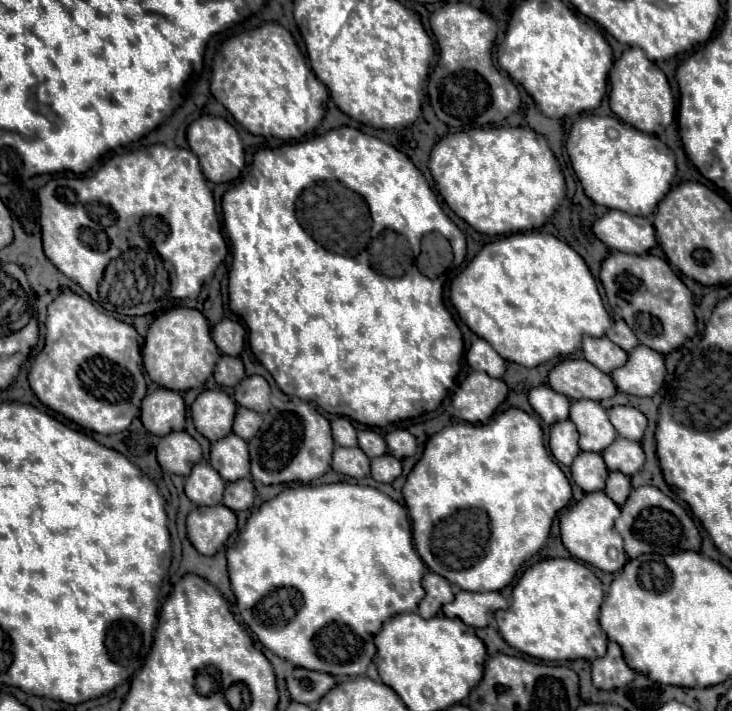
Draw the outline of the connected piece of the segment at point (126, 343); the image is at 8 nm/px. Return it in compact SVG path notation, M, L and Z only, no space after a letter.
M63 292L47 308L45 348L31 366L31 390L53 412L99 432L117 434L139 416L147 384L141 372L137 330L97 310L91 300Z

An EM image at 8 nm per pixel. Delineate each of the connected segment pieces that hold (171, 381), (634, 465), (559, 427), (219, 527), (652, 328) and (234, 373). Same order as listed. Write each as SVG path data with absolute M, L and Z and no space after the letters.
M173 308L149 326L145 346L143 346L143 366L149 378L161 388L175 392L185 392L189 388L199 388L211 376L213 366L219 358L219 350L209 334L207 318L193 308Z
M617 438L601 456L611 472L621 472L625 476L637 474L645 462L645 454L639 442L625 438Z
M563 420L551 426L549 434L549 450L557 458L557 462L569 466L573 458L581 452L577 444L577 428L571 420Z
M199 506L187 516L187 538L203 556L213 556L237 528L235 514L219 506Z
M611 252L601 266L599 274L611 310L621 316L629 328L633 328L637 340L655 352L669 354L677 350L687 338L695 336L695 312L693 296L689 288L679 280L671 266L657 256Z
M221 356L215 366L215 374L213 374L219 386L237 386L243 380L243 376L245 376L243 362L231 356Z

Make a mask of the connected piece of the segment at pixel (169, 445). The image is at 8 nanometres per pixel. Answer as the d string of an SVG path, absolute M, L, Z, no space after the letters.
M171 432L157 444L157 462L163 470L187 476L201 460L201 446L187 432Z

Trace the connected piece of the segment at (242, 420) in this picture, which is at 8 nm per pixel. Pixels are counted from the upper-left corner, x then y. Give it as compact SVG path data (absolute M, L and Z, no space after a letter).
M237 408L237 414L235 414L235 422L233 422L233 434L241 436L243 440L251 440L257 430L261 426L261 416L253 410L247 410L247 408Z

